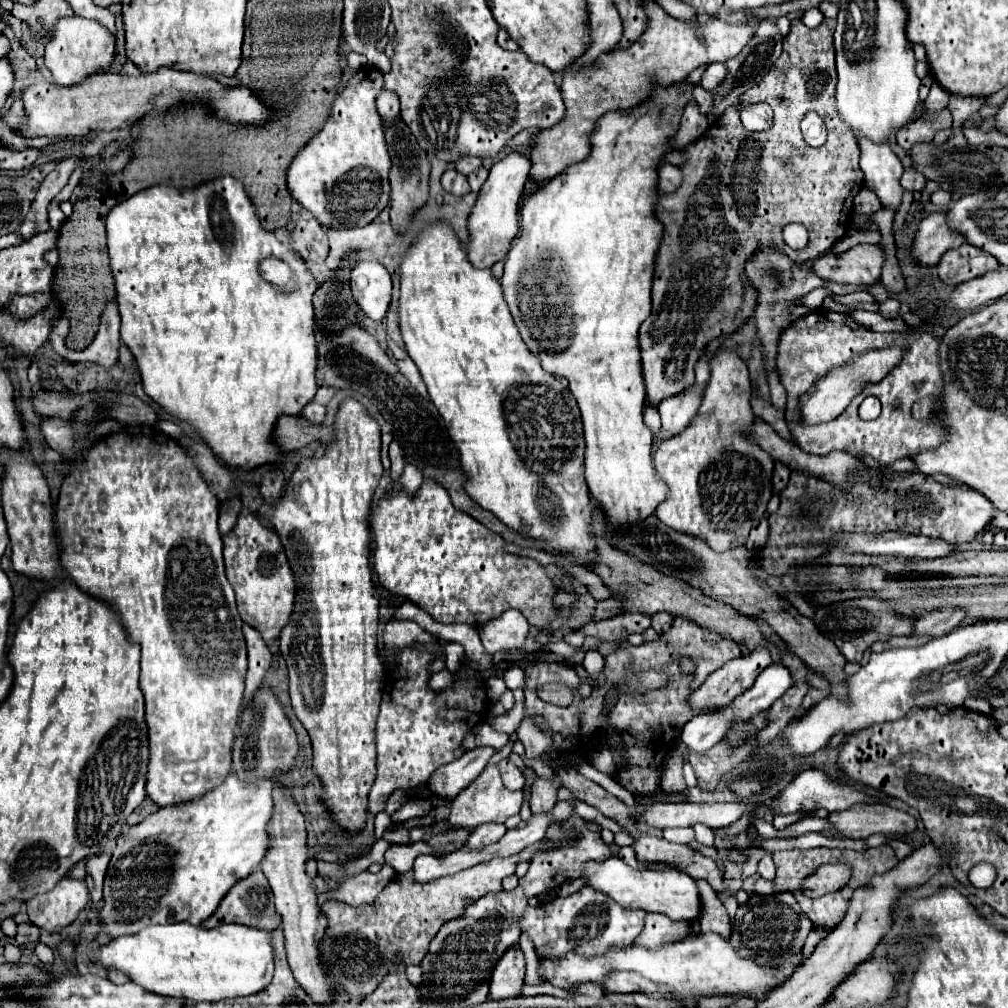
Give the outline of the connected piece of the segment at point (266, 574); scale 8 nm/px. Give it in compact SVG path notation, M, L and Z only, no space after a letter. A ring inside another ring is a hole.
M242 509L236 527L224 537L224 563L226 577L236 591L236 603L242 621L252 625L266 643L276 641L282 627L288 625L296 601L296 583L280 537L276 531L264 527L248 509Z

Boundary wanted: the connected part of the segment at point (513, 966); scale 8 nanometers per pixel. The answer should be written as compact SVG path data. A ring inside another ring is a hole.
M510 947L492 973L490 999L504 1001L520 997L522 987L524 987L524 955L520 947Z

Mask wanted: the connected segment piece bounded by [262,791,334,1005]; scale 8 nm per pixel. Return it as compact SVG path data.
M274 791L274 817L268 825L268 833L272 835L270 849L262 861L262 871L268 877L270 889L274 893L276 911L282 917L284 937L286 937L286 953L290 969L296 977L296 981L304 987L308 995L316 1003L330 1005L334 1001L332 995L328 995L328 981L320 969L318 963L318 943L324 937L326 929L326 917L322 915L316 893L312 889L312 879L304 873L306 863L306 827L304 827L304 815L300 813L298 805L290 795L282 795L280 791Z

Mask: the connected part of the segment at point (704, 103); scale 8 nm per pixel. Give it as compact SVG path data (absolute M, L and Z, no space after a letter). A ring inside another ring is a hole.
M696 85L694 87L694 101L700 105L700 111L702 113L708 113L710 111L710 105L712 105L712 95L706 89L702 89L700 85Z

